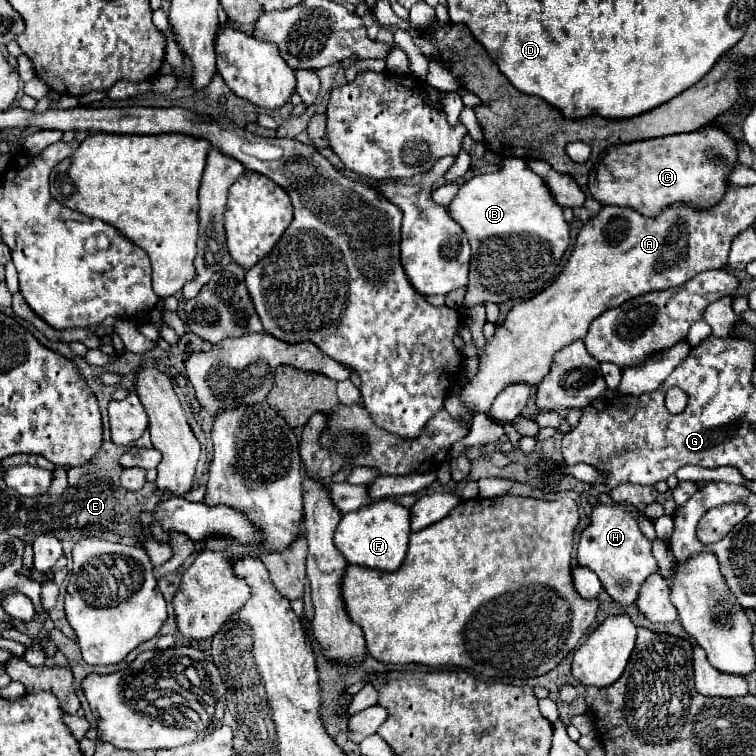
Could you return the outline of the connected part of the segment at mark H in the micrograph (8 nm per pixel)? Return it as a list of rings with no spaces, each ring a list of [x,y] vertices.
[[[599,504],[591,512],[591,524],[581,532],[581,540],[577,546],[577,562],[579,566],[595,572],[607,590],[607,594],[619,602],[633,606],[637,602],[641,582],[651,574],[659,572],[657,562],[651,552],[651,540],[641,532],[637,514],[623,506]]]

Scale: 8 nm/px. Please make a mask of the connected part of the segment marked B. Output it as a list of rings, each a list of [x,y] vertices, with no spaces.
[[[505,158],[503,168],[495,172],[475,174],[467,180],[455,198],[449,204],[449,216],[465,230],[469,246],[471,246],[471,268],[469,268],[469,284],[465,306],[477,306],[487,302],[507,302],[507,300],[525,300],[531,298],[543,284],[549,284],[557,272],[559,260],[567,250],[571,236],[569,226],[563,220],[563,212],[559,204],[555,204],[551,192],[545,188],[545,182],[531,172],[525,160],[519,158]]]

